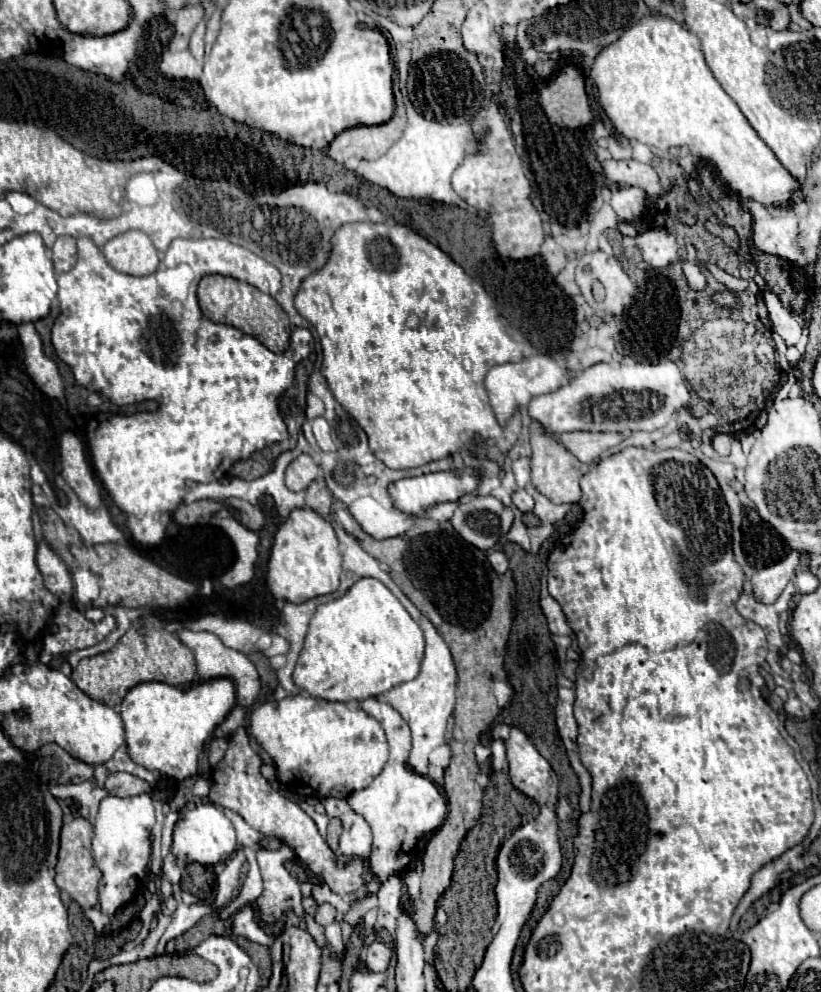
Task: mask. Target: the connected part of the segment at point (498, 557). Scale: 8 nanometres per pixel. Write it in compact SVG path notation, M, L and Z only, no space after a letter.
M490 552L488 554L488 562L492 564L492 568L498 572L498 574L504 574L508 570L508 558L504 556L504 552Z

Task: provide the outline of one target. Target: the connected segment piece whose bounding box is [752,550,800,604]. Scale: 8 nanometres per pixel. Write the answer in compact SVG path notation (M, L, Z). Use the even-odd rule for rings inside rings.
M792 550L784 560L776 562L772 566L766 566L766 568L762 568L758 572L754 572L754 576L752 576L754 596L760 602L764 602L764 604L776 602L776 598L782 594L784 586L796 574L798 562L800 562L800 554Z

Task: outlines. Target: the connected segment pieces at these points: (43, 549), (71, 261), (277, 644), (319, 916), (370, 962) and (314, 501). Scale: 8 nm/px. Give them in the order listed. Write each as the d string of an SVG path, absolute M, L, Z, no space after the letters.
M40 542L36 564L44 576L44 586L60 600L72 600L74 596L72 576L66 564L60 560L60 556L46 542Z
M60 236L52 246L52 262L58 274L72 270L76 264L76 238Z
M270 634L270 638L272 638L272 644L270 644L270 648L266 648L266 656L276 656L276 654L288 652L290 644L286 642L286 638L282 638L278 634Z
M322 904L318 906L316 914L314 914L314 920L320 924L320 926L326 926L330 922L334 922L334 916L336 916L336 910L330 906L330 904Z
M372 942L366 948L366 960L364 962L372 972L386 972L390 958L392 958L392 950L384 942Z
M322 478L314 480L314 484L310 484L310 488L306 490L306 508L318 512L324 518L330 516L332 492L328 490L328 486L326 486L326 482Z

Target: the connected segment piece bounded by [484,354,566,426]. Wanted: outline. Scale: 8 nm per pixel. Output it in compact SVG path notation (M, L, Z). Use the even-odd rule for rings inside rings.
M534 354L534 356L522 358L520 362L498 364L494 368L490 368L488 376L484 378L490 406L492 406L500 426L506 426L506 422L514 416L514 412L524 408L532 400L532 396L554 392L554 388L560 388L564 382L566 382L566 368L560 362L556 362L544 354Z

